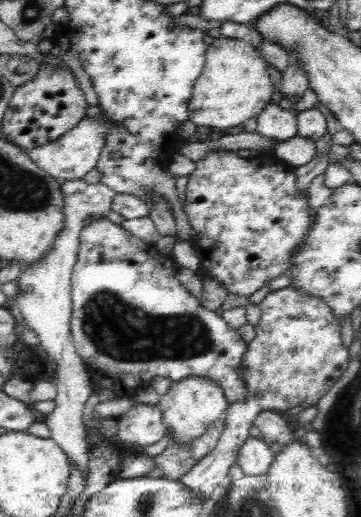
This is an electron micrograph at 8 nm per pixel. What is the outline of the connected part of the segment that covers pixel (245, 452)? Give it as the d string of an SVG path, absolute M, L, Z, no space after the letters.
M249 438L238 450L236 462L239 463L244 475L265 475L273 462L274 453L266 441Z

